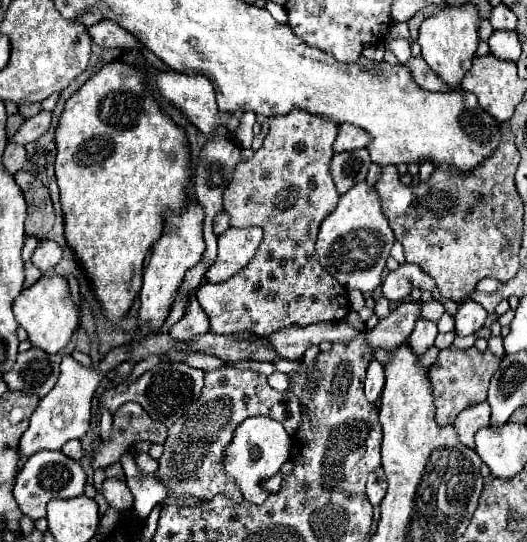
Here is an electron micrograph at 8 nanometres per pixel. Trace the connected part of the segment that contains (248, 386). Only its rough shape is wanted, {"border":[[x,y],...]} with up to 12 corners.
{"border":[[206,370],[168,428],[166,498],[240,504],[224,452],[248,416],[300,428],[300,400],[266,376]]}

